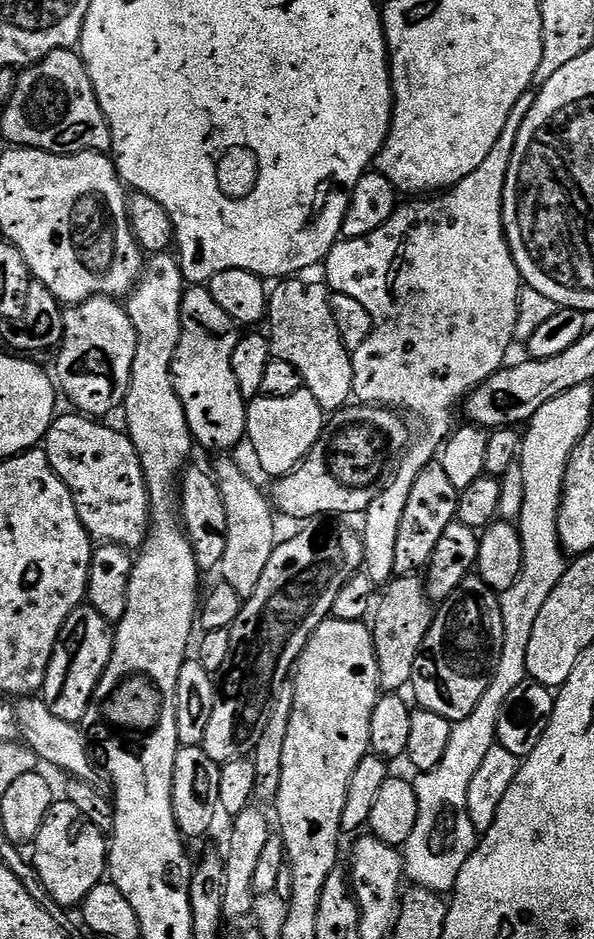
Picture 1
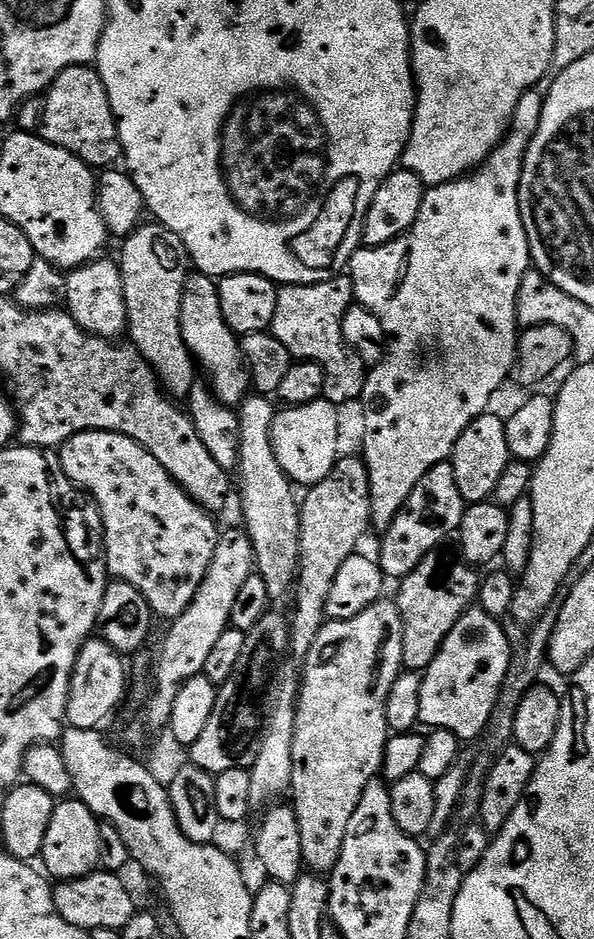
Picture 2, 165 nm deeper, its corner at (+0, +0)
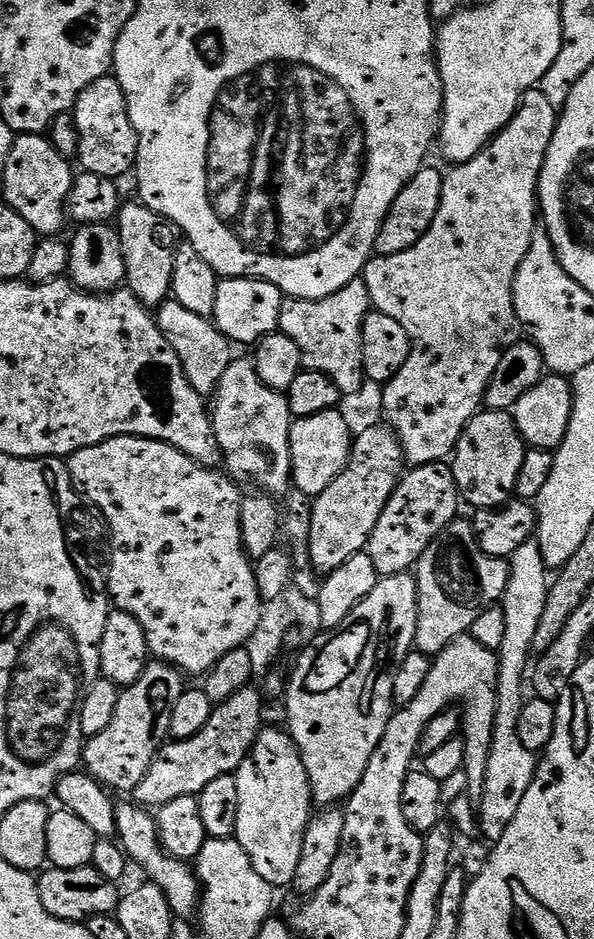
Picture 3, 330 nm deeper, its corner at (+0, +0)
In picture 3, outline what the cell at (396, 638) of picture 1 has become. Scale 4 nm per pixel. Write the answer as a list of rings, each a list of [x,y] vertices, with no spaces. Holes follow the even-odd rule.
[[[457,518],[414,565],[418,590],[418,626],[415,651],[435,658],[450,642],[471,633],[474,622],[484,609],[497,607],[503,601],[508,581],[508,560],[486,554],[476,537],[471,519]]]

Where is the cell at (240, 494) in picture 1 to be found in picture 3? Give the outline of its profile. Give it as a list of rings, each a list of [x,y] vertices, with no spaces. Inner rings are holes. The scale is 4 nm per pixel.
[[[171,298],[165,300],[159,308],[155,309],[154,315],[157,326],[170,342],[174,354],[178,354],[190,386],[194,386],[194,390],[198,390],[198,394],[202,397],[215,397],[218,386],[222,382],[222,374],[226,374],[226,366],[230,366],[234,359],[232,341],[226,339],[216,329],[215,323],[209,317],[193,314],[177,300]]]

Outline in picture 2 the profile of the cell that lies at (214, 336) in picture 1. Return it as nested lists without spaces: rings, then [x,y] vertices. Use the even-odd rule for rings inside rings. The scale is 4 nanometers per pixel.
[[[193,271],[184,279],[180,325],[182,338],[195,363],[202,369],[203,375],[204,372],[208,375],[206,383],[212,393],[229,406],[243,404],[250,395],[248,366],[244,362],[244,351],[240,348],[241,337],[232,332],[222,318],[222,302],[218,298],[218,284],[213,277]]]

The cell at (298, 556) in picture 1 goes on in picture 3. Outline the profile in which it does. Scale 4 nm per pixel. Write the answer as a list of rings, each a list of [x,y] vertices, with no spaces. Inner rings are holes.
[[[249,686],[238,690],[238,694],[213,707],[210,722],[206,722],[198,734],[183,741],[184,756],[176,756],[175,743],[165,743],[154,758],[150,770],[146,770],[146,778],[138,782],[134,793],[135,803],[141,808],[159,810],[166,806],[166,802],[174,802],[174,798],[199,797],[200,792],[206,790],[210,782],[214,782],[214,778],[233,775],[254,746],[265,723],[264,702],[266,700],[259,687],[256,689],[256,686]]]

